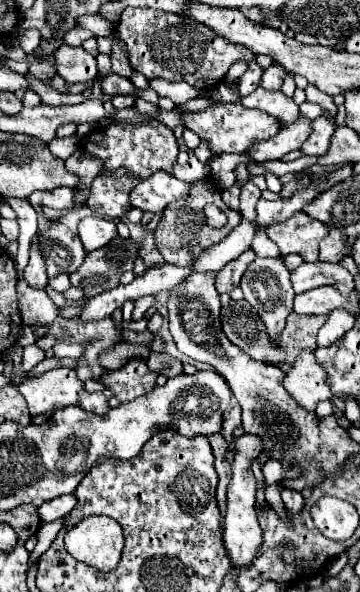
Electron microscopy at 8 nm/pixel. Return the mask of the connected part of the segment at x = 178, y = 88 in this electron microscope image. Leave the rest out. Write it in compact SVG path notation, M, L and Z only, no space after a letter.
M154 79L150 81L150 87L160 95L160 97L170 97L176 105L182 105L190 99L196 99L196 97L204 97L206 91L196 91L192 89L192 85L188 83L168 83L168 81L162 81L162 79Z

